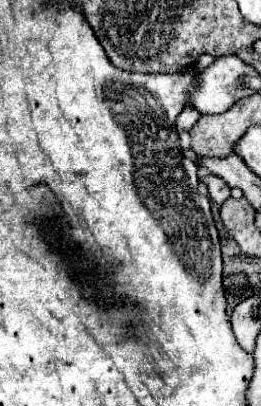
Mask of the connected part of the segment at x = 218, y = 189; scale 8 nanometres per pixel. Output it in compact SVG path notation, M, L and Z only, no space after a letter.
M209 175L209 177L205 177L203 181L205 181L207 187L209 187L209 197L211 197L217 205L221 205L225 199L229 199L231 189L227 187L227 183L225 183L223 179L219 179L219 177L215 177L215 175Z

